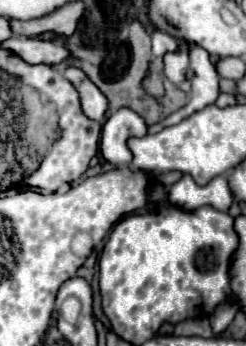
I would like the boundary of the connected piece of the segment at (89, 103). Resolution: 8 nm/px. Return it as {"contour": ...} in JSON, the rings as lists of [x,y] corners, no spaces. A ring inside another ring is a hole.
{"contour":[[[66,68],[64,70],[64,78],[70,80],[74,84],[74,88],[78,90],[80,94],[80,102],[82,102],[82,112],[96,120],[96,122],[104,122],[106,118],[106,110],[108,110],[108,100],[106,96],[90,82],[90,78],[80,70],[80,68]]]}

